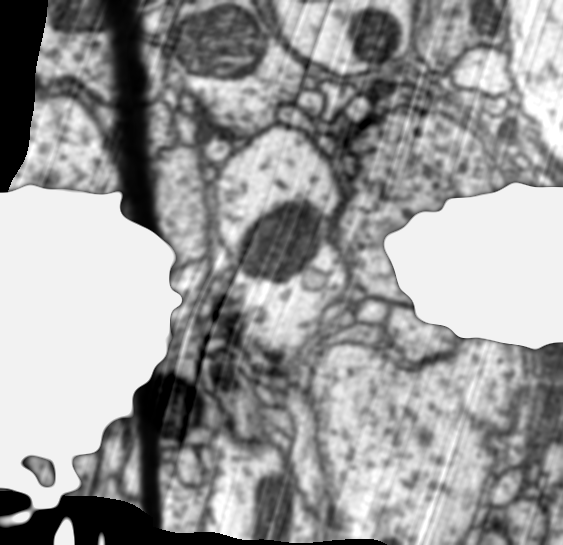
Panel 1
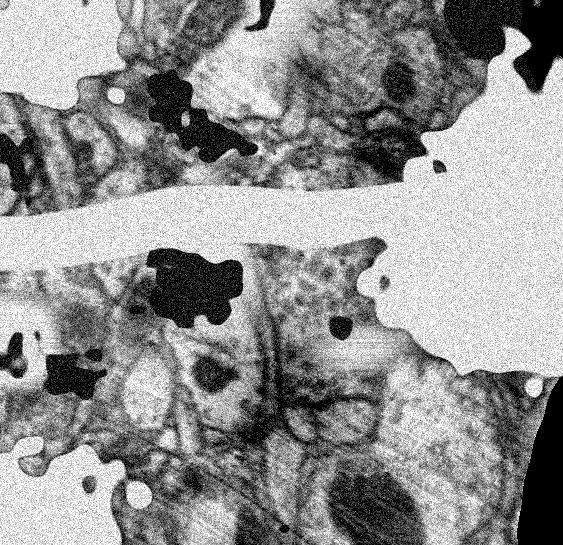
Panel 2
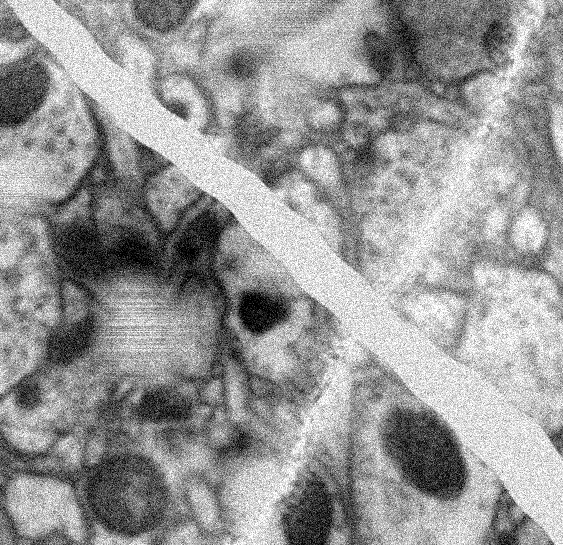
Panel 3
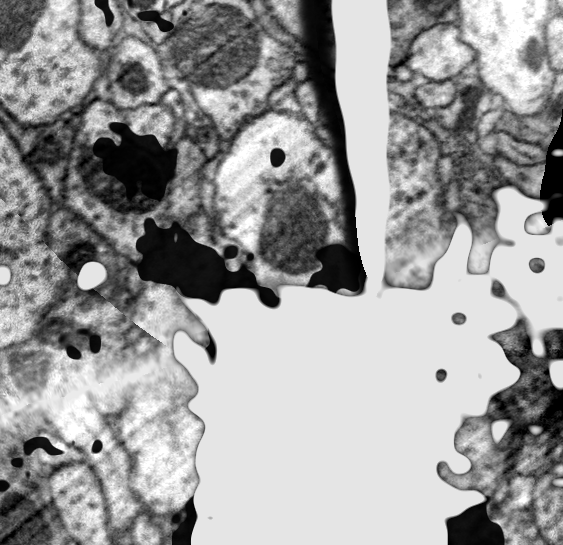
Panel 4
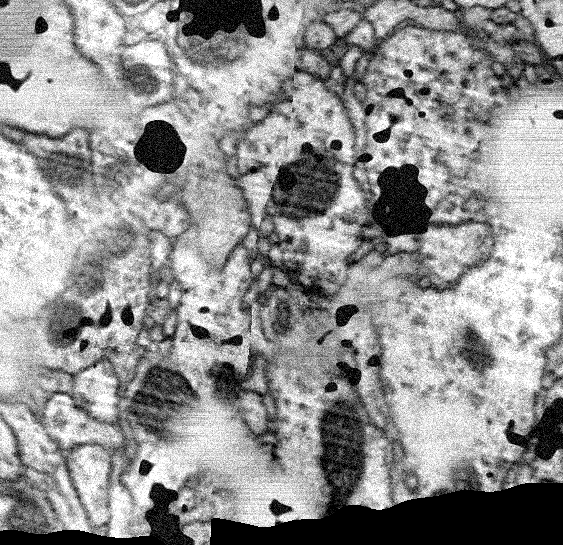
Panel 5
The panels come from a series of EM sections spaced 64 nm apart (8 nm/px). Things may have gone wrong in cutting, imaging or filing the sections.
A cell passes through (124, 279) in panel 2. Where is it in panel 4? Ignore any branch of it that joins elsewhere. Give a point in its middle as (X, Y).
(149, 126)

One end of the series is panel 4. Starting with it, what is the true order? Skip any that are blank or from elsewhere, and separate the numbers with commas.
4, 1, 5, 3, 2

